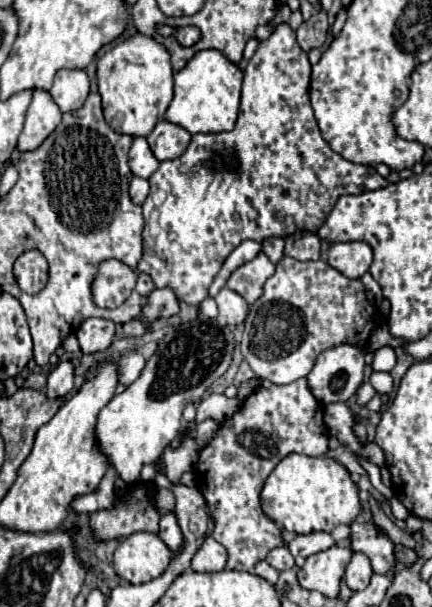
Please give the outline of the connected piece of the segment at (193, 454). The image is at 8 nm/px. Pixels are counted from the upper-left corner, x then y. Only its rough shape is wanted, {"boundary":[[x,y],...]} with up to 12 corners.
{"boundary":[[185,422],[179,446],[163,452],[165,474],[179,484],[183,472],[199,458],[199,446],[191,436],[195,422]]}

